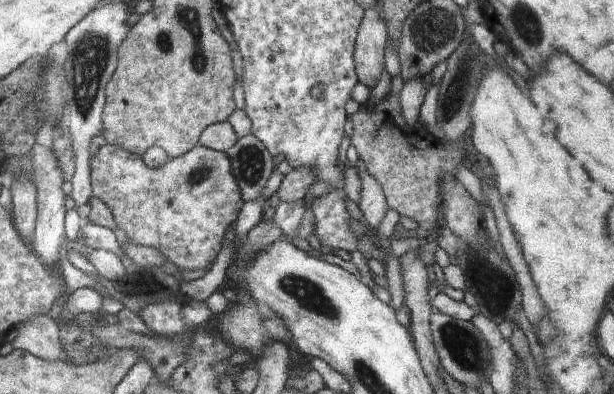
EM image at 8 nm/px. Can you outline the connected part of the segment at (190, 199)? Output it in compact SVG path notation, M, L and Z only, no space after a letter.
M104 144L92 159L93 196L106 204L116 225L134 244L157 249L176 269L210 268L228 228L244 204L224 152L198 145L161 168L147 168L140 155Z

